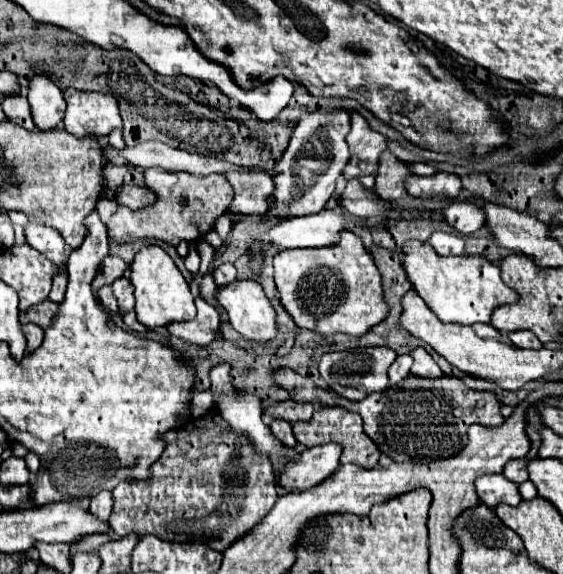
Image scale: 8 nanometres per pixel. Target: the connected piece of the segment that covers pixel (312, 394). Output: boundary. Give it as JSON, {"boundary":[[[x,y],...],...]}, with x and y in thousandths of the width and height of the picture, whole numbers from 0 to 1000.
{"boundary":[[[512,641],[494,645],[487,666],[519,679],[519,697],[526,700],[568,697],[575,707],[611,707],[615,714],[636,718],[647,732],[647,753],[668,770],[675,787],[693,794],[700,805],[767,805],[799,798],[828,777],[828,749],[835,739],[885,742],[895,735],[885,690],[877,683],[838,679],[821,669],[813,655],[782,655],[774,659],[774,676],[757,679],[689,676],[675,686],[654,686],[643,700],[622,700],[607,690],[590,690]]]}

